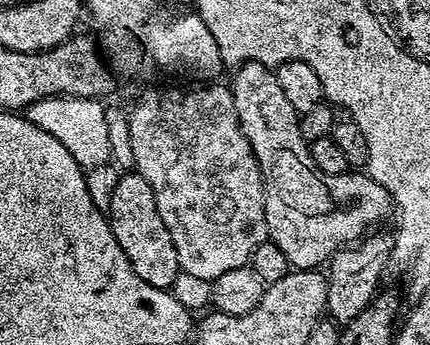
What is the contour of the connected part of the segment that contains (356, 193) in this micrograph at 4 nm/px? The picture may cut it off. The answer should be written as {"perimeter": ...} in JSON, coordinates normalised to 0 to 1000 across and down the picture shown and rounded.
{"perimeter":[[[567,180],[542,206],[542,214],[540,264],[549,336],[558,348],[567,394],[577,394],[577,417],[586,417],[586,441],[605,475],[605,499],[619,536],[614,626],[626,699],[637,701],[642,719],[660,730],[660,742],[670,742],[677,774],[695,783],[747,774],[765,762],[767,745],[784,725],[830,704],[853,670],[870,661],[858,655],[895,638],[898,617],[905,609],[909,617],[912,609],[907,559],[884,545],[884,533],[874,533],[874,522],[865,522],[849,499],[763,510],[763,499],[744,499],[744,487],[735,487],[735,464],[726,464],[719,420],[698,383],[695,325],[688,313],[679,313],[670,278],[660,278],[644,212],[630,194],[602,180]]]}

